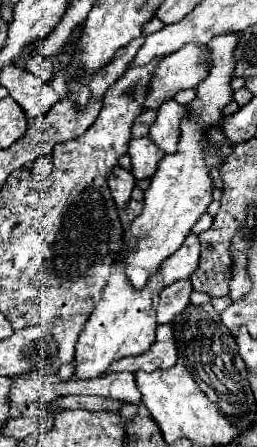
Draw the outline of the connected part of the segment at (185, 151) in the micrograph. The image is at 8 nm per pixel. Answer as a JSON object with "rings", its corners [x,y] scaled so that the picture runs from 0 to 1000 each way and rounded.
{"rings":[[[930,74],[837,78],[813,96],[813,163],[759,195],[767,213],[728,230],[728,271],[704,275],[704,311],[673,347],[642,347],[619,365],[611,387],[588,400],[580,423],[564,427],[564,463],[549,481],[510,499],[510,512],[486,521],[494,557],[479,562],[479,588],[494,620],[525,642],[556,642],[595,602],[611,602],[658,570],[673,570],[720,530],[743,521],[743,508],[767,490],[805,477],[821,454],[821,432],[837,423],[829,400],[798,374],[790,306],[805,289],[829,289],[868,266],[868,244],[907,226],[899,177],[914,163],[914,105],[930,96]]]}

